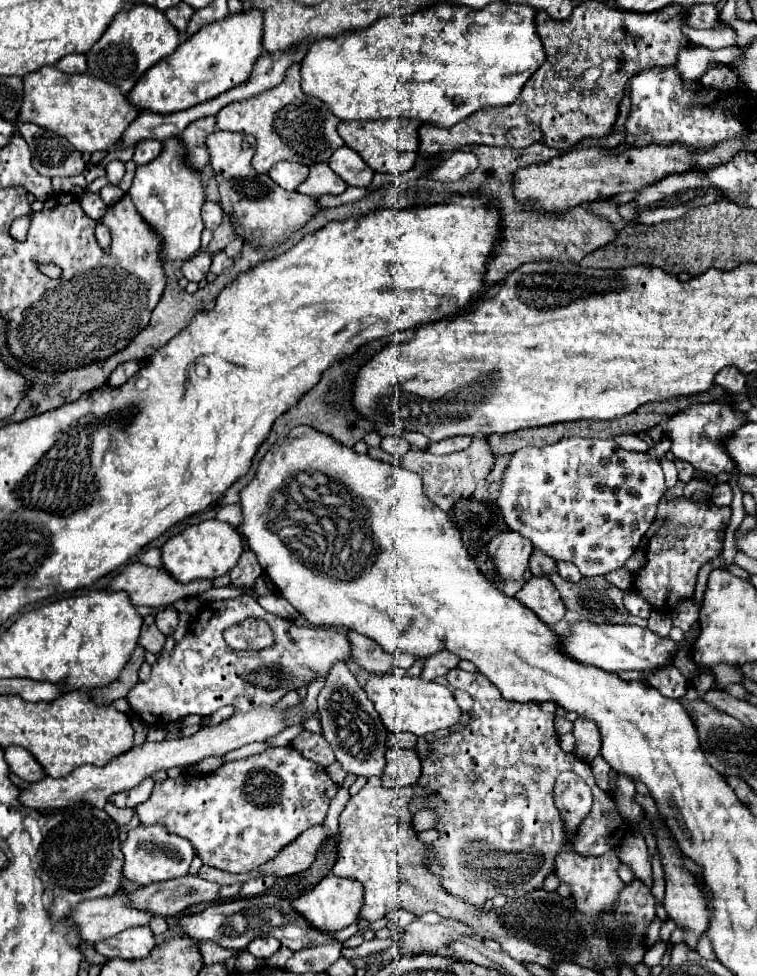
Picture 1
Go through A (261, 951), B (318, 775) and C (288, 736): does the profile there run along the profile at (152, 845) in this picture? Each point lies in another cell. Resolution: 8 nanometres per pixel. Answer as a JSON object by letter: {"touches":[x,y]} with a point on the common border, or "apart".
{"A":"apart","B":{"touches":[171,833]},"C":"apart"}

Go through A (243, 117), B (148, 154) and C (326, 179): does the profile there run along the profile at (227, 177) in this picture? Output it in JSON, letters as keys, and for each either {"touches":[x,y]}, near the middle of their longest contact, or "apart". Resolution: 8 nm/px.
{"A":{"touches":[255,146]},"B":"apart","C":{"touches":[306,194]}}

